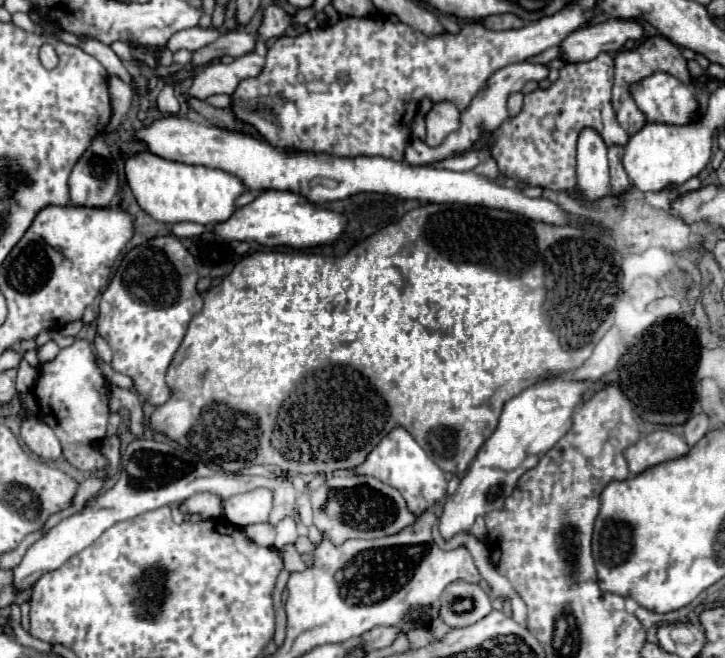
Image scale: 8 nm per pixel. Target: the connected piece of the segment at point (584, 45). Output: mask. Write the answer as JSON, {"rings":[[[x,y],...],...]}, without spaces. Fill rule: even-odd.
{"rings":[[[608,20],[578,28],[560,42],[560,58],[564,62],[586,62],[600,52],[618,52],[626,40],[640,40],[642,26],[630,20]]]}

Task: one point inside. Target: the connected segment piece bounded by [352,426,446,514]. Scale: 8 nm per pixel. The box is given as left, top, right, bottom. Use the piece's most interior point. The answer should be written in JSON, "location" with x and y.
{"location":[398,460]}

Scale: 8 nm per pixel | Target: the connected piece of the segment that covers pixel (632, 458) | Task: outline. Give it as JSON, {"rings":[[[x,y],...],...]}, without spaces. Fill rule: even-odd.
{"rings":[[[654,430],[624,450],[630,474],[640,474],[650,466],[684,456],[690,446],[682,436],[668,430]]]}

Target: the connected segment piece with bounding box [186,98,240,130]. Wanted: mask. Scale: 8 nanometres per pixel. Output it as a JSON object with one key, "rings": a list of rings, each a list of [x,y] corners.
{"rings":[[[186,98],[186,102],[192,108],[192,112],[196,112],[198,116],[202,116],[210,124],[222,126],[222,128],[230,128],[230,130],[240,130],[234,114],[228,108],[226,110],[220,110],[220,108],[210,106],[208,102],[202,102],[202,100],[196,100],[196,98]]]}

